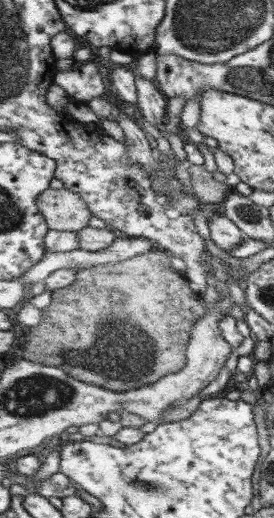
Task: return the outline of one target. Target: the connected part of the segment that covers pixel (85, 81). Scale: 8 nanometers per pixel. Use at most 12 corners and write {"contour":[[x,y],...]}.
{"contour":[[89,61],[56,71],[53,83],[74,103],[106,93],[101,71]]}

